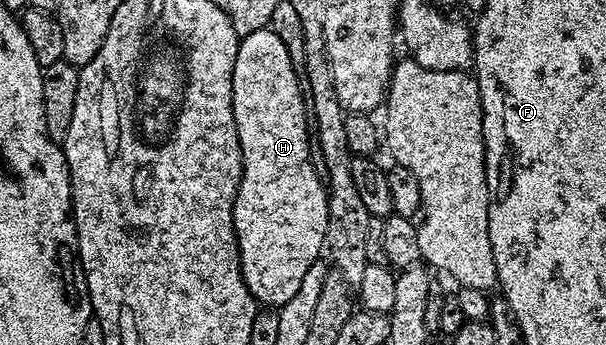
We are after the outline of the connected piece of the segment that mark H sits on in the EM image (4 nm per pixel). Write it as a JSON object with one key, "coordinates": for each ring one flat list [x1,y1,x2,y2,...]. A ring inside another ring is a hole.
{"coordinates":[[268,29,244,36,237,45,235,69,233,70,233,116,235,117,237,136,241,146,241,184,237,190,237,200,233,206,233,224,237,234,237,248,241,254,243,281,249,292,252,293,254,300,269,309,279,309,287,301,291,301,291,297,295,297,299,285,303,282,304,275,307,274,307,269,313,263,318,262,322,258,321,253,323,254,326,250,328,197,326,184,315,173,315,169,309,160,311,127,309,123,308,125,305,124,305,113,307,117,307,99,303,94,303,83,291,65,291,57,287,57,287,45,283,45,283,41,279,41,279,37,275,37,275,33]]}

